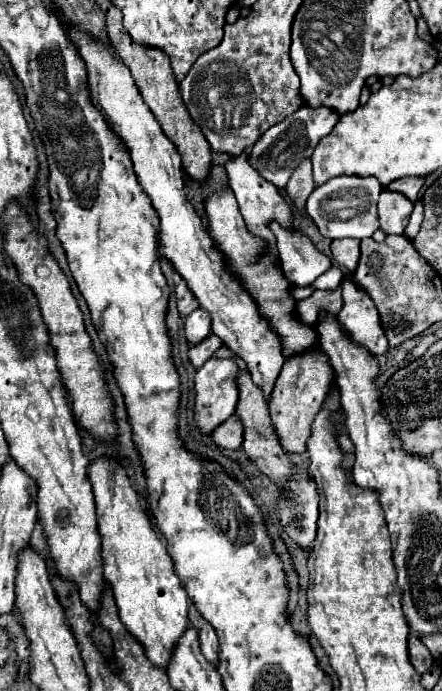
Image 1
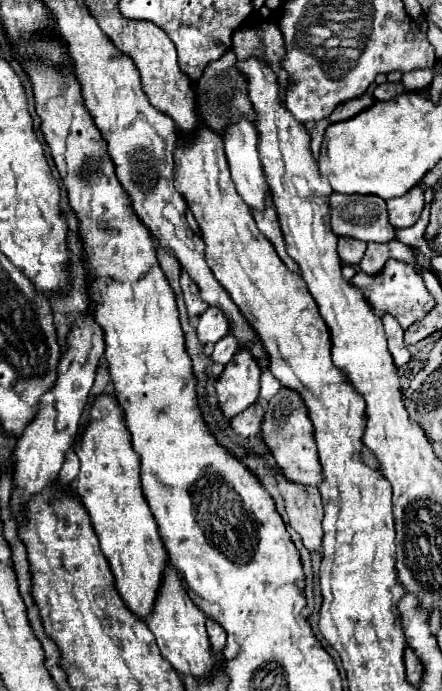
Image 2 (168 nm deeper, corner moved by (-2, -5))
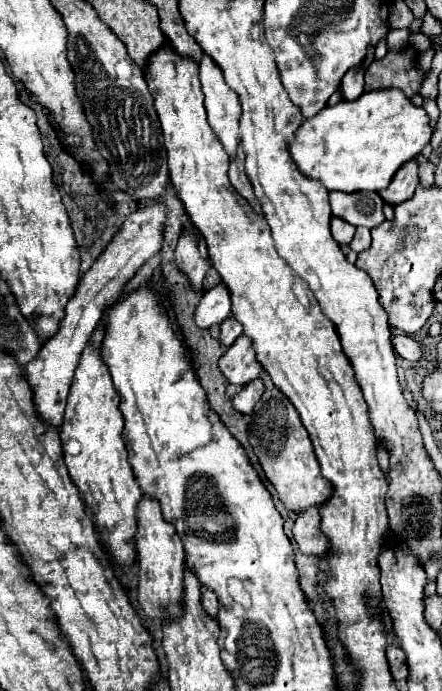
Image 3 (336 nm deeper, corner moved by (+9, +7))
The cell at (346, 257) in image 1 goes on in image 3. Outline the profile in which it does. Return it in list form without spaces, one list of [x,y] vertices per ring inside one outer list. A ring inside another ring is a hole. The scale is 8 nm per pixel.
[[[331,218],[331,234],[339,246],[349,246],[349,242],[353,240],[353,234],[355,234],[355,226],[347,224],[341,218]]]

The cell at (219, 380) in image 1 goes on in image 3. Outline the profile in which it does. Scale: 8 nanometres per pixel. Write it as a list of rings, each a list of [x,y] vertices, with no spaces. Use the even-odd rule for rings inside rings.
[[[239,336],[233,346],[229,346],[229,350],[219,358],[219,368],[229,384],[235,386],[245,386],[263,372],[263,366],[257,362],[255,350],[247,336]]]

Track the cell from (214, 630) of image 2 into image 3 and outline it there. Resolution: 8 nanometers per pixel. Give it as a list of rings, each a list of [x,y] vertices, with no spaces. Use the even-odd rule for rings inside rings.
[[[203,590],[201,604],[203,604],[205,612],[207,612],[211,618],[217,616],[217,596],[215,596],[215,592],[211,592],[211,590]]]

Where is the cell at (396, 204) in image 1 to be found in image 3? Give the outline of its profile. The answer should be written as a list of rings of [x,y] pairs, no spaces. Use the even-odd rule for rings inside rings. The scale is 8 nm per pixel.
[[[411,160],[409,164],[405,164],[405,168],[401,168],[401,172],[397,172],[397,176],[393,176],[389,188],[381,190],[379,196],[391,204],[391,206],[397,206],[405,200],[409,200],[415,192],[419,184],[419,178],[417,178],[417,162]]]

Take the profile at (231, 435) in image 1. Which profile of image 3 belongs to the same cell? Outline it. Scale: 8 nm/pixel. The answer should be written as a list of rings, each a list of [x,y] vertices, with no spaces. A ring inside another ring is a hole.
[[[261,378],[251,380],[251,382],[245,384],[245,386],[241,388],[241,392],[233,398],[233,408],[235,408],[239,414],[251,414],[253,406],[259,402],[263,390],[265,390],[265,386],[263,386]]]

